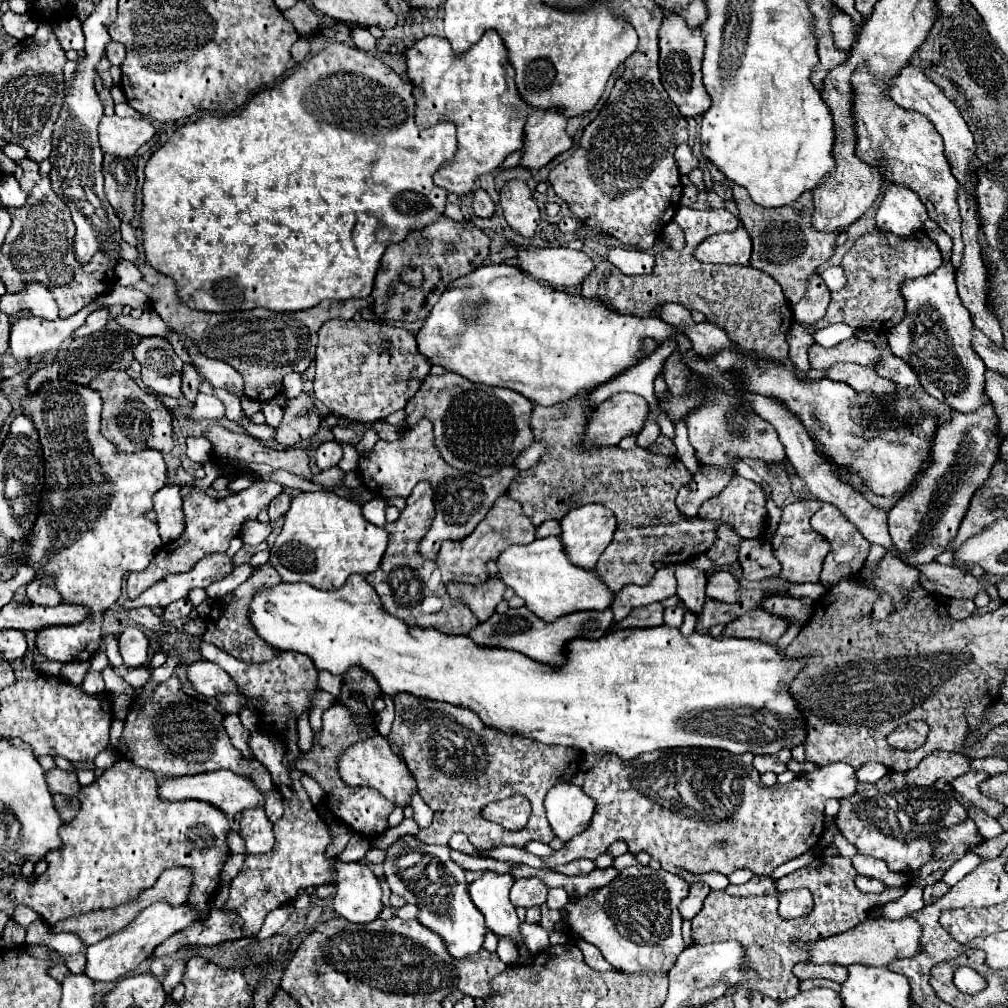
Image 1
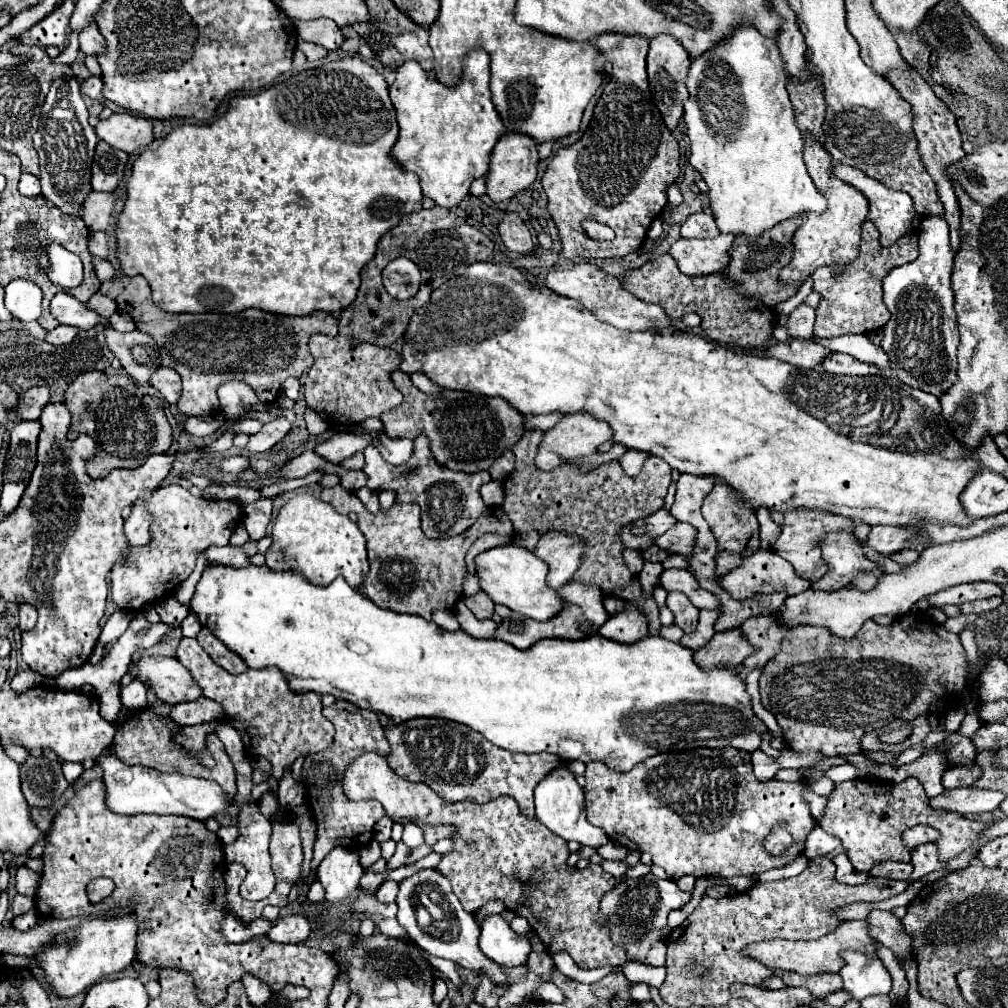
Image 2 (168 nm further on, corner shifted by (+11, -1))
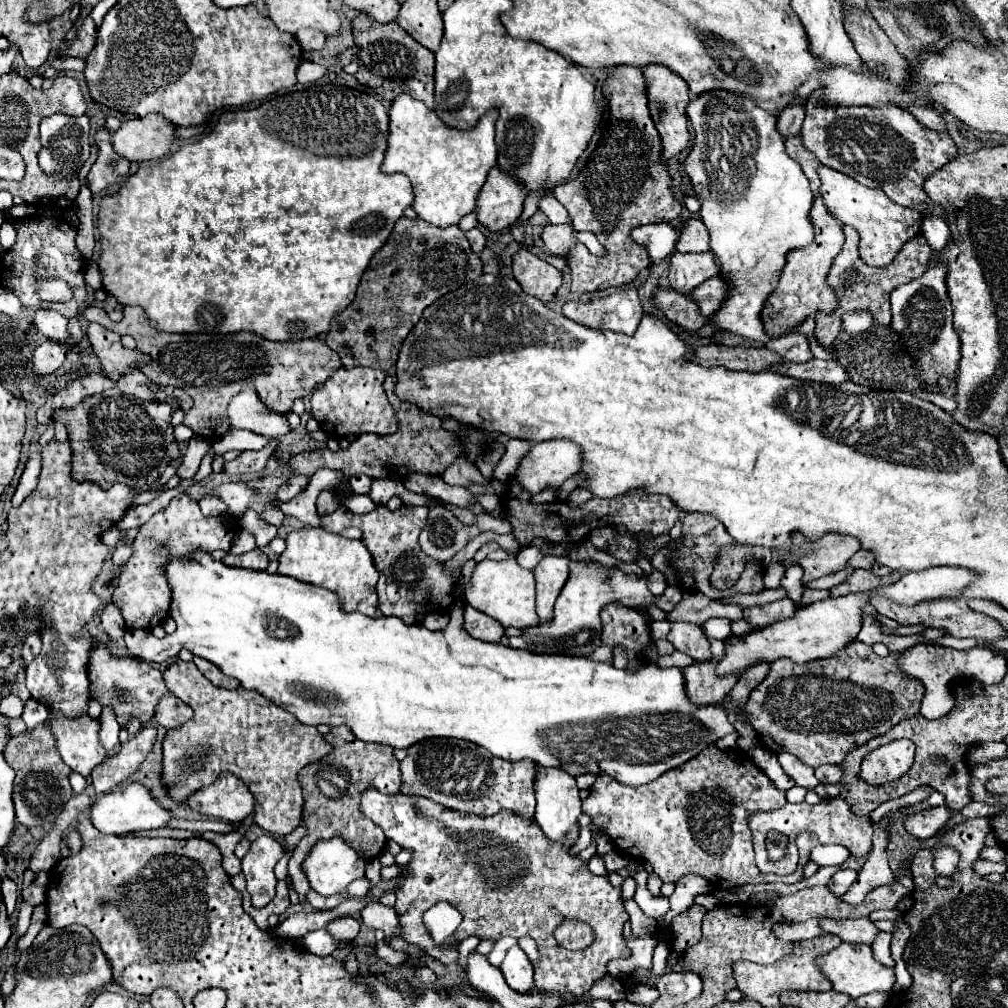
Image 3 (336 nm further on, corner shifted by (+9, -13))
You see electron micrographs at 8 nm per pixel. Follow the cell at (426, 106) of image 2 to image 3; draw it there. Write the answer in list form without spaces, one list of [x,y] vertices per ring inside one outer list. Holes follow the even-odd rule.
[[[406,93],[396,97],[388,115],[388,147],[380,167],[382,173],[404,173],[410,177],[414,189],[412,209],[420,219],[442,229],[458,225],[464,215],[474,211],[486,175],[496,165],[494,123],[498,113],[488,113],[470,133],[464,133],[448,129],[436,113],[428,111],[422,101],[416,101]]]

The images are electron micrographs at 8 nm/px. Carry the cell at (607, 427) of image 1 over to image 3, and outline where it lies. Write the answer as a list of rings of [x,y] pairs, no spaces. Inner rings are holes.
[[[566,439],[534,443],[522,457],[514,479],[516,483],[536,495],[546,487],[558,489],[568,477],[574,477],[580,469],[580,447]]]

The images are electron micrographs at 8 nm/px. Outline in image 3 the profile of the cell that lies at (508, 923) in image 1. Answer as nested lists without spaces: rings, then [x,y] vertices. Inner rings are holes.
[[[512,947],[506,953],[506,959],[500,965],[500,971],[504,973],[504,979],[510,985],[510,989],[514,989],[516,993],[526,995],[534,989],[532,963],[528,961],[528,957],[524,955],[524,951],[520,947]]]

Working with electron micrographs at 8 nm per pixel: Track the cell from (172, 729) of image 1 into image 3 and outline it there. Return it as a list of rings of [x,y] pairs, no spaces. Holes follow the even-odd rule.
[[[222,773],[216,783],[188,797],[188,805],[210,819],[242,823],[254,811],[254,797],[240,779]]]

